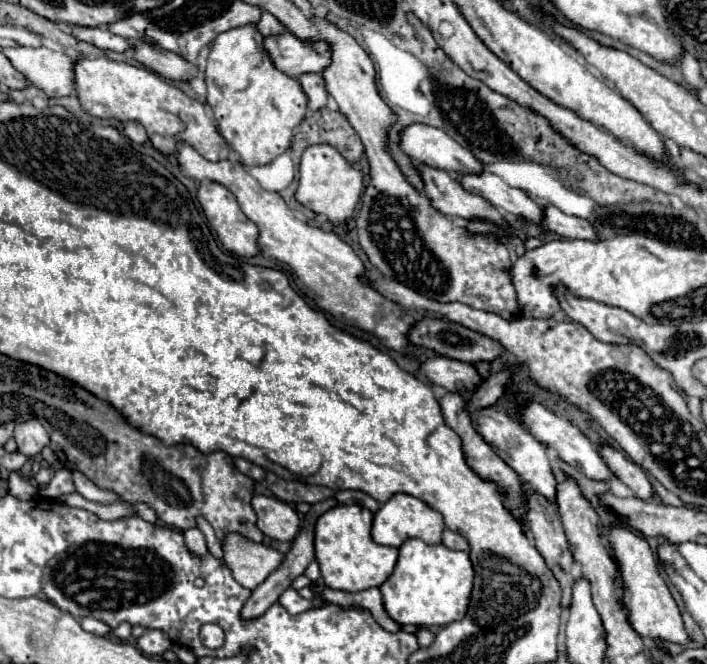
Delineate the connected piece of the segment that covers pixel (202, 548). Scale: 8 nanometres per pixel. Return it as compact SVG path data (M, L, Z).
M188 529L188 531L184 531L184 535L186 535L186 545L188 545L188 549L194 553L194 555L206 555L208 553L208 549L206 549L206 539L204 539L204 535L202 535L202 531L200 529Z

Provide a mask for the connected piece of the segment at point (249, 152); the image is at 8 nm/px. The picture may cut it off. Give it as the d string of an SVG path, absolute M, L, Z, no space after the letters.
M252 23L228 29L214 39L206 65L206 87L222 137L246 165L268 165L282 155L290 145L292 129L308 111L308 97L298 79L274 67L264 49L264 37Z

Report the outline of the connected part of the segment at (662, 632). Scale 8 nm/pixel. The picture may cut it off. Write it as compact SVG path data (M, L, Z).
M610 527L608 529L610 543L618 561L620 575L624 579L624 605L630 609L630 623L632 627L648 639L662 639L662 641L672 641L672 643L686 643L688 635L684 631L684 623L678 611L676 601L672 599L666 581L660 577L658 563L648 547L648 543L634 535L630 529L622 527Z

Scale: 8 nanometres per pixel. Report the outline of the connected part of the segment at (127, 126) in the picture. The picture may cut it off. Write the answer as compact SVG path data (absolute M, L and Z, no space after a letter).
M128 121L128 123L124 123L124 133L126 133L126 137L130 137L134 143L146 143L148 141L148 135L146 135L146 131L144 131L144 127L140 125L140 123L136 123L136 121Z

